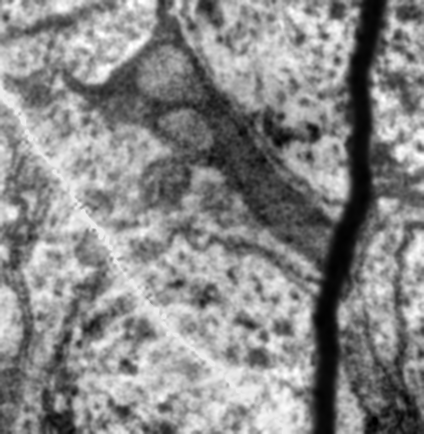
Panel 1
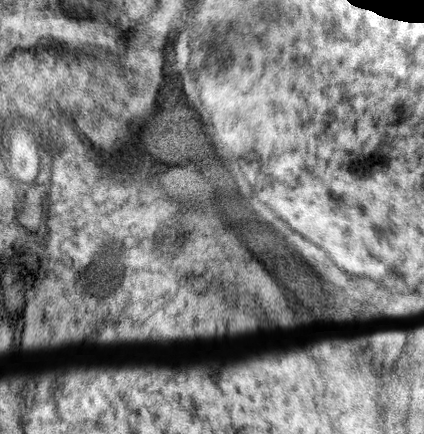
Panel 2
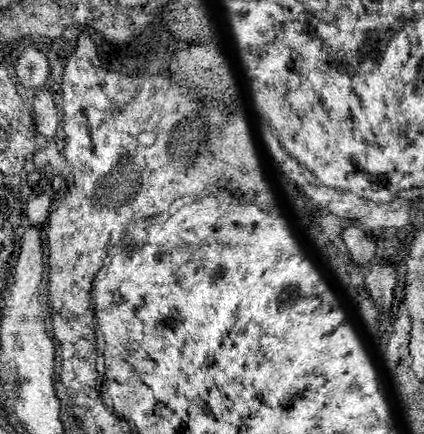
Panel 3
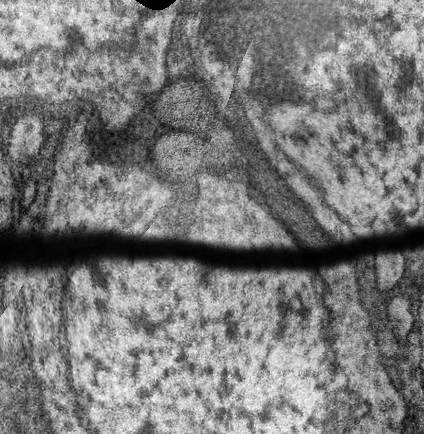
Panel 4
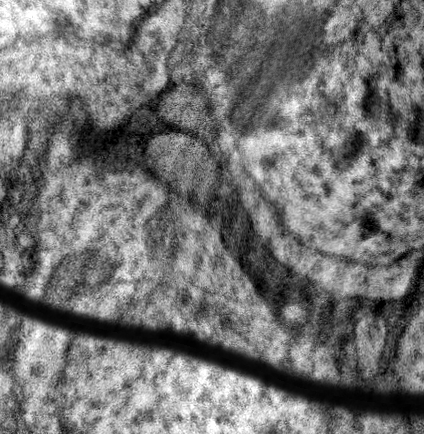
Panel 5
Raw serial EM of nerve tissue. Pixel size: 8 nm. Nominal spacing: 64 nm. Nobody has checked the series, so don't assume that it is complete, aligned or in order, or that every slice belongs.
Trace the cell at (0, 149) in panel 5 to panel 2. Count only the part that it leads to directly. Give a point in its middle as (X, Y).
(25, 156)

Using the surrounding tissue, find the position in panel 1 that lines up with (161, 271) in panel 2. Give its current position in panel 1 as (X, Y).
(150, 223)

